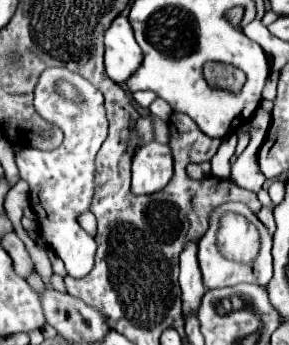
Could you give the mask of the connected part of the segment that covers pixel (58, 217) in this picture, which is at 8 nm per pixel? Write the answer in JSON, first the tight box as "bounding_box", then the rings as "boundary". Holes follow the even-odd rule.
{"bounding_box":[17,67,109,277],"boundary":[[[59,67],[47,69],[40,75],[34,91],[33,104],[43,119],[63,129],[65,139],[61,147],[53,151],[23,149],[17,155],[19,175],[29,183],[31,205],[37,211],[41,237],[65,261],[65,267],[71,277],[85,277],[95,263],[97,245],[95,239],[79,227],[77,215],[87,211],[91,205],[95,189],[95,155],[108,135],[109,122],[106,110],[103,109],[103,95],[97,87],[87,83],[87,79],[79,77],[77,73],[63,71],[63,67]],[[59,81],[73,83],[81,97],[81,103],[59,95],[55,91]]]}

